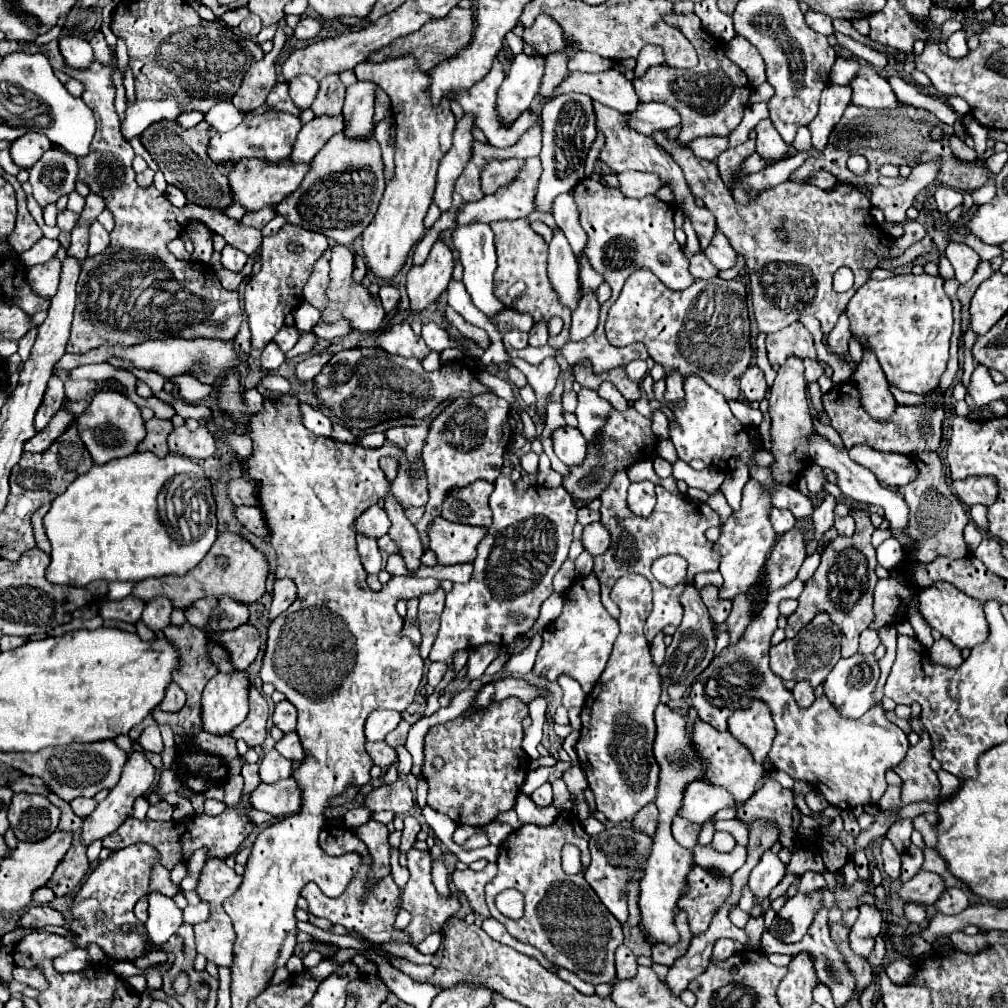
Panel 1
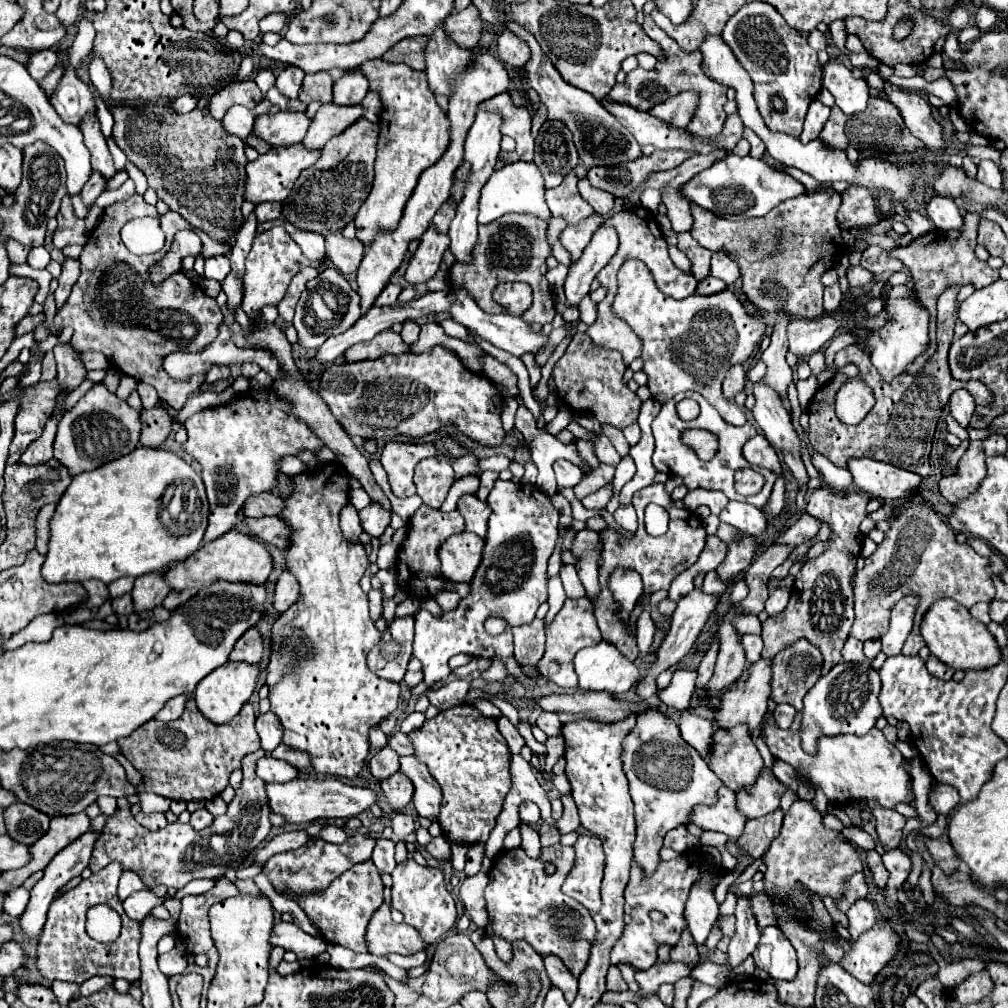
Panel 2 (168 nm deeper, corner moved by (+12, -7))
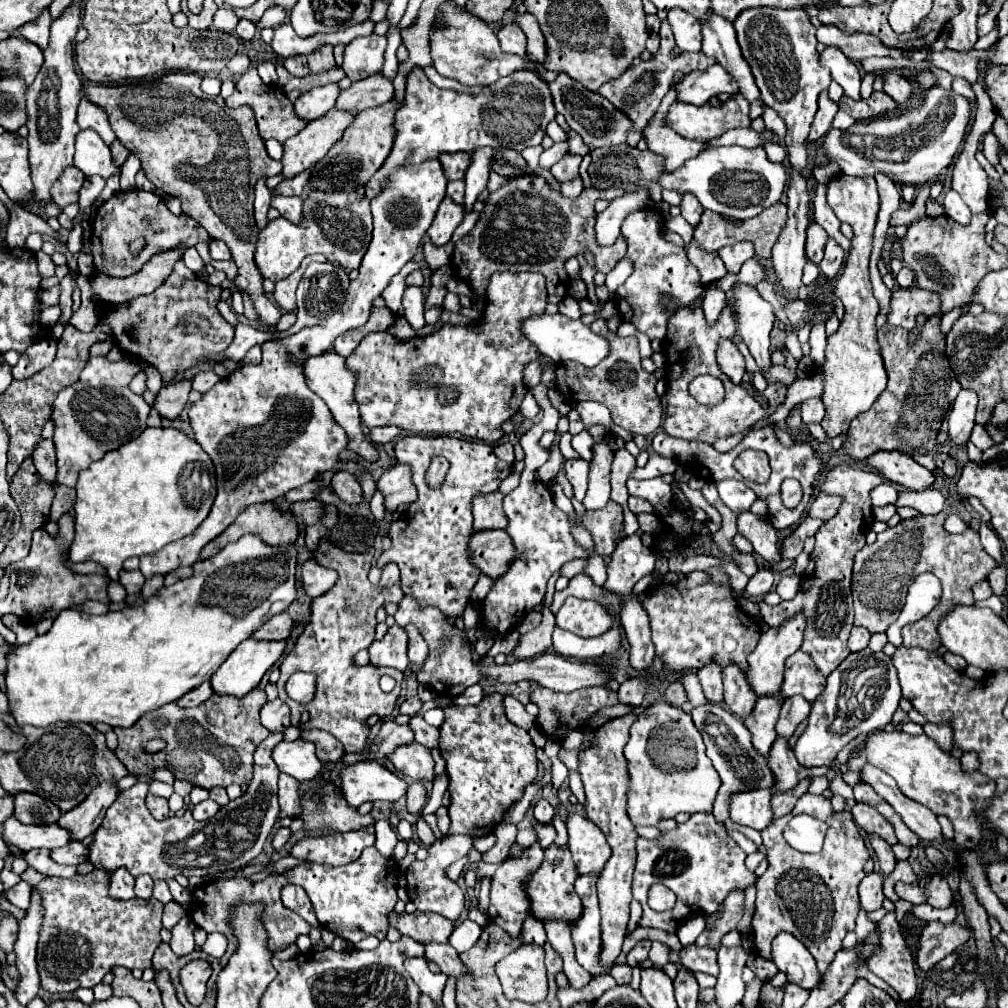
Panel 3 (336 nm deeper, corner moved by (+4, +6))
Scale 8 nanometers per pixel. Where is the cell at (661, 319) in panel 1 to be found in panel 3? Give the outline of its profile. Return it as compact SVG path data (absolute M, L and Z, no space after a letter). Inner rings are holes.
M726 300L726 306L722 308L716 324L708 324L702 304L698 304L696 308L680 306L668 318L668 332L666 338L662 340L662 348L666 354L666 382L668 382L664 424L668 424L668 434L688 441L703 441L713 445L716 440L738 434L754 426L764 416L768 416L768 412L752 396L748 396L748 392L742 386L732 384L730 378L722 374L716 362L718 342L724 338L734 338L734 334L736 334L736 314L732 310L730 300ZM698 374L712 374L724 382L726 398L722 404L706 406L692 400L692 396L688 394L688 382Z

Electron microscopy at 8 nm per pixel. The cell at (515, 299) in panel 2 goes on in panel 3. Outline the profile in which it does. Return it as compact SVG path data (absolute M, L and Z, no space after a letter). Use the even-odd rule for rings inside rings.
M496 272L490 278L490 286L488 286L488 298L486 298L486 314L482 318L480 324L476 326L466 326L466 328L458 328L458 326L442 326L436 334L426 336L426 338L410 338L408 342L400 342L396 338L392 338L388 332L376 332L376 334L368 334L364 338L364 342L360 342L358 350L346 358L346 366L348 370L354 372L356 376L356 402L360 406L360 418L368 428L374 426L388 426L394 424L398 428L404 430L404 434L418 434L418 436L442 436L442 434L462 434L466 438L476 438L482 442L498 442L504 432L502 432L502 424L506 420L510 420L520 404L522 398L526 394L526 386L522 382L522 368L526 362L536 360L538 358L538 350L520 334L520 322L532 314L540 314L546 308L546 286L544 286L544 276L540 272Z

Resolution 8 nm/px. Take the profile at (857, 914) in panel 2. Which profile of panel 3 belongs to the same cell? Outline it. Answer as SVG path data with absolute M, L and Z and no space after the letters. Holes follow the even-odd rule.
M872 872L866 874L864 880L858 886L858 894L860 894L860 904L866 912L874 912L882 908L882 874L880 872Z

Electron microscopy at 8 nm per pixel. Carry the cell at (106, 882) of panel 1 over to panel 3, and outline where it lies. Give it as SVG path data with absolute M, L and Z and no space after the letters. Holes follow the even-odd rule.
M92 870L86 876L74 878L46 878L38 884L38 890L44 898L44 924L40 930L38 942L38 970L40 970L40 986L48 992L74 992L76 988L94 988L102 982L102 978L110 972L112 966L124 968L152 968L152 956L160 938L162 928L162 904L160 902L144 902L144 900L118 900L110 896L110 874L106 870Z

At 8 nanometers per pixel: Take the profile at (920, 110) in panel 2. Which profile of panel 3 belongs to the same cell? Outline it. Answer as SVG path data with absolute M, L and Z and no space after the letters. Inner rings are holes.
M886 72L884 76L886 76L884 92L886 92L888 96L892 96L898 104L910 104L910 102L912 102L910 98L912 98L912 94L914 94L912 84L910 84L904 76L900 76L898 72Z

